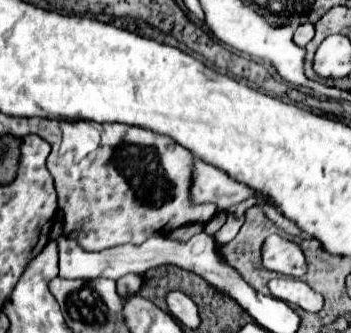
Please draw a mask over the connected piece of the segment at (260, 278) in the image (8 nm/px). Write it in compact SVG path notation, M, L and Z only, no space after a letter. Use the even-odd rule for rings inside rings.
M251 207L245 211L241 233L219 249L223 259L233 265L245 281L253 279L253 287L261 293L267 293L267 281L271 279L269 271L261 265L261 245L271 233L279 233L279 229L267 219L261 207Z

